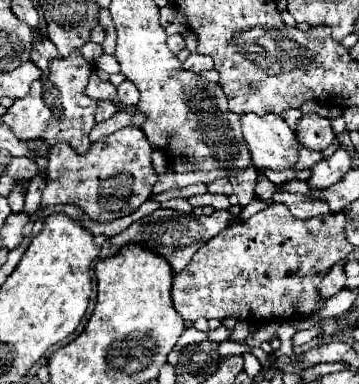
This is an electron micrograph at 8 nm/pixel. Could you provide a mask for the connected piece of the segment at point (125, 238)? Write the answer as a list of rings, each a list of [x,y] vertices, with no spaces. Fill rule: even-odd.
[[[160,208],[160,210],[152,212],[150,216],[146,216],[144,220],[126,228],[122,234],[110,238],[110,242],[118,248],[122,248],[124,244],[130,244],[130,242],[144,244],[146,248],[164,256],[170,262],[170,266],[174,268],[174,272],[180,272],[188,266],[188,262],[198,252],[198,248],[202,248],[202,244],[206,244],[216,234],[220,234],[224,228],[228,228],[230,222],[232,222],[232,216],[228,210],[214,210],[210,216],[206,216],[206,214],[196,216],[192,212],[178,212],[178,210]]]

